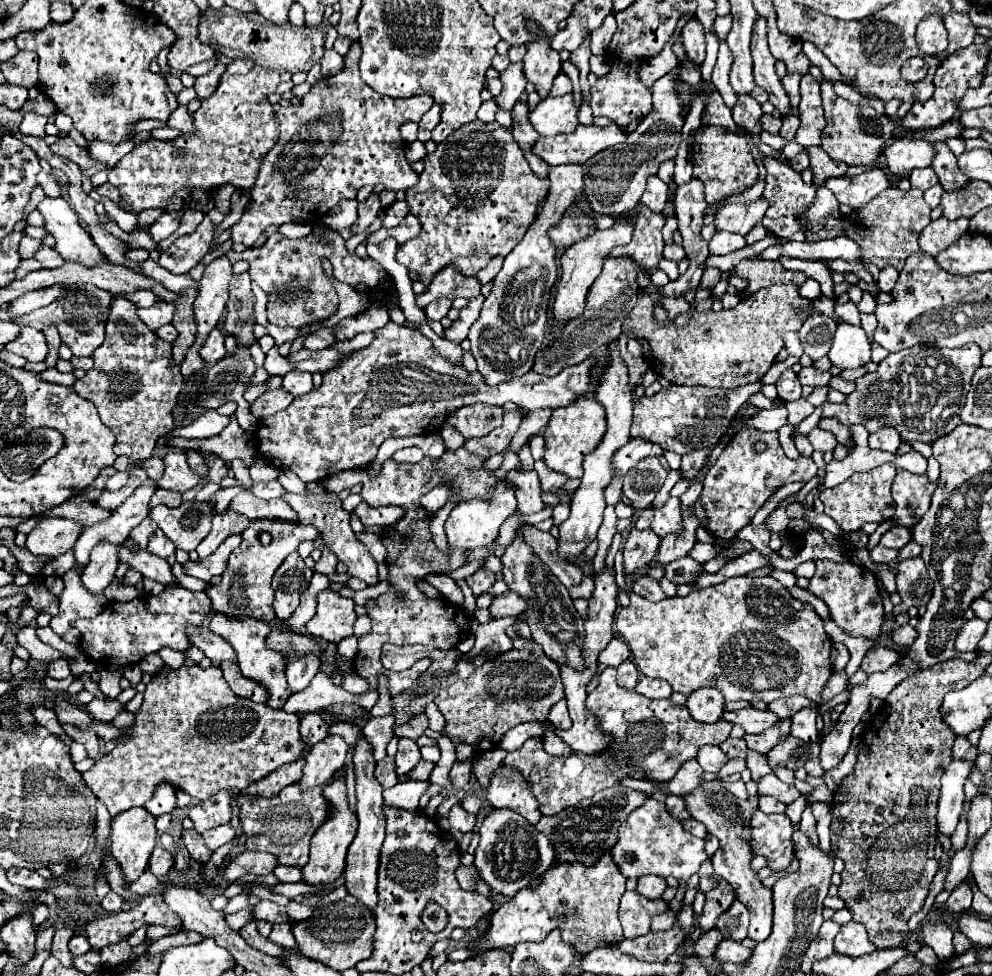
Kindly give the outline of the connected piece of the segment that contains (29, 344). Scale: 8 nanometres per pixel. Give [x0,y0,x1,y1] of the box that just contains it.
[4,326,48,362]

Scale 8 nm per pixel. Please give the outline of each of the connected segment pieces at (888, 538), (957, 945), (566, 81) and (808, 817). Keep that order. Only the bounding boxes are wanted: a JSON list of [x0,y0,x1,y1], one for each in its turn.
[[880,526,910,550],[954,932,974,956],[550,72,572,96],[800,808,818,846]]

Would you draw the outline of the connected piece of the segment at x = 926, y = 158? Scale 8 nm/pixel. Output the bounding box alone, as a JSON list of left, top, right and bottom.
[882,136,934,178]

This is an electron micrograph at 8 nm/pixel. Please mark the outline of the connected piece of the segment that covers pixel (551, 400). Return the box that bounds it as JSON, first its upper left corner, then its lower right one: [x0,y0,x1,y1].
[258,322,596,482]

